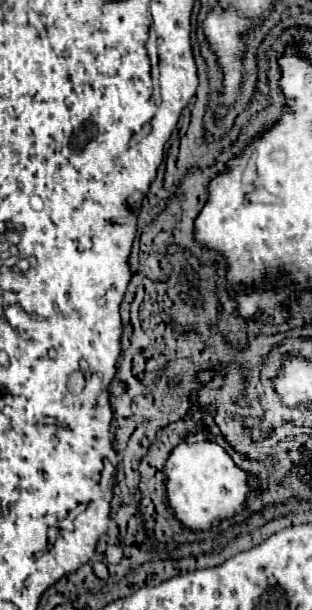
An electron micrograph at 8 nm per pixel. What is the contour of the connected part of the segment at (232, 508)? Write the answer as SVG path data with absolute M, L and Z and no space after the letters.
M193 435L181 445L177 445L165 463L165 473L167 473L169 505L173 507L175 517L191 529L209 529L211 525L217 525L219 519L233 517L245 509L245 499L249 493L247 475L233 463L233 459L217 443L209 441L209 435Z

